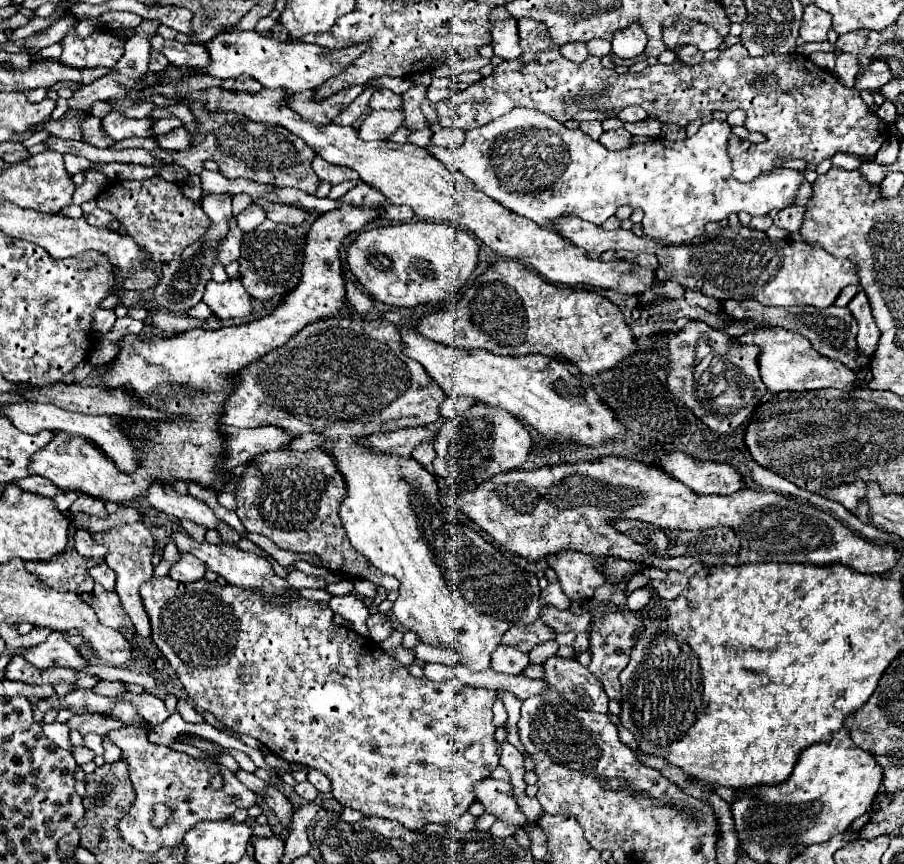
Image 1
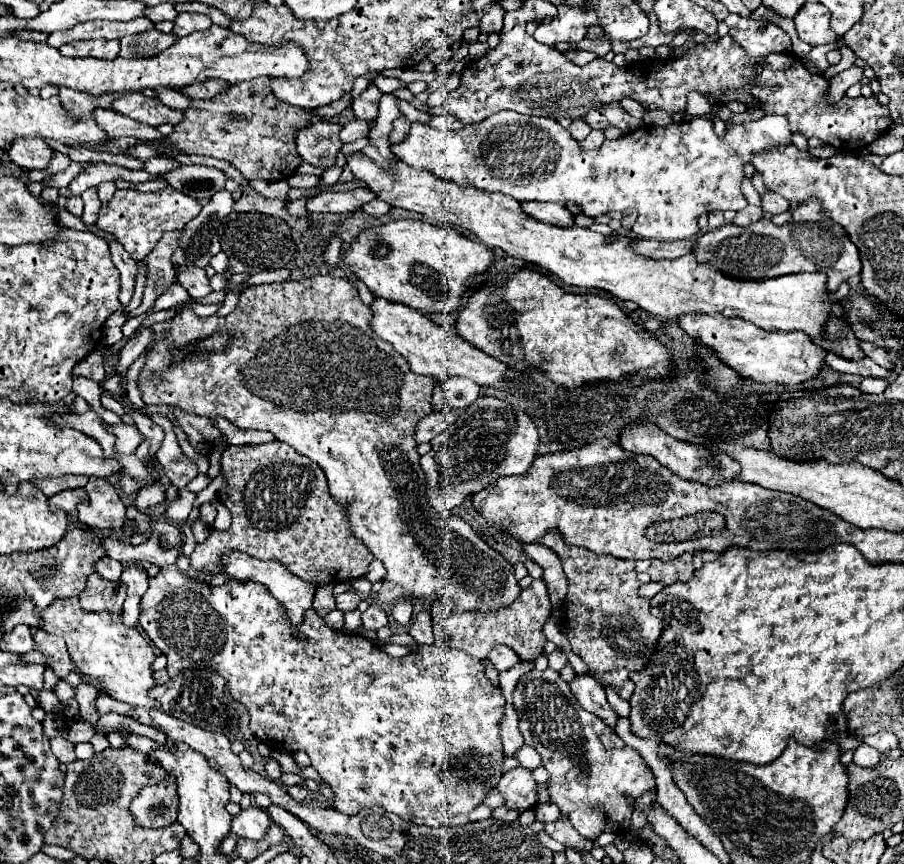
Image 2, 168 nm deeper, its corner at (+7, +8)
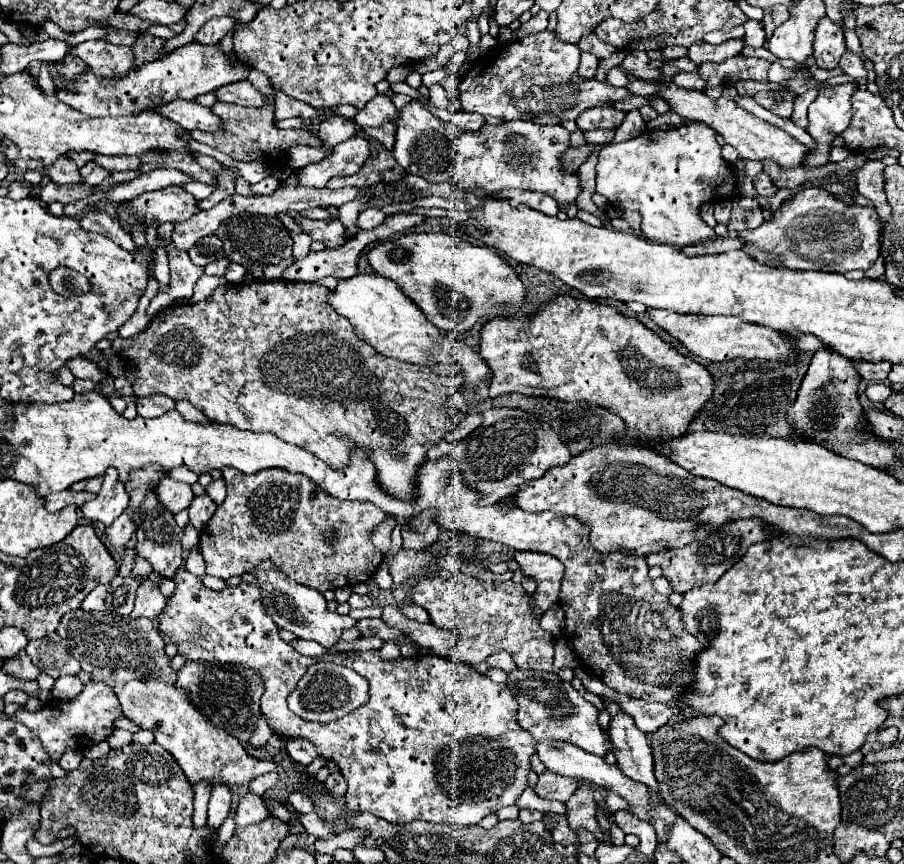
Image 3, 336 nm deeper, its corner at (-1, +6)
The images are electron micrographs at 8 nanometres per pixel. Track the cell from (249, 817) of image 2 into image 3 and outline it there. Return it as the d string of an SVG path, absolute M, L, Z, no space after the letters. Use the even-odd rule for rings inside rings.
M245 794L239 800L237 812L235 812L235 822L237 826L245 828L249 824L261 824L261 820L269 818L269 810L263 804L263 798L255 796L255 794Z

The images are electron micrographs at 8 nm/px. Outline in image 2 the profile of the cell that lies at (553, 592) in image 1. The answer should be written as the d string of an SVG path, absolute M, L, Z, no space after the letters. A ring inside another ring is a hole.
M533 580L529 588L521 590L517 600L509 608L501 608L495 612L485 612L485 614L477 610L459 612L455 608L455 602L449 598L439 598L431 602L435 646L463 650L477 660L485 660L493 646L505 644L515 650L521 662L533 662L537 656L543 654L547 640L541 628L545 620L549 618L549 614L551 614L551 602L549 602L549 592L543 580Z

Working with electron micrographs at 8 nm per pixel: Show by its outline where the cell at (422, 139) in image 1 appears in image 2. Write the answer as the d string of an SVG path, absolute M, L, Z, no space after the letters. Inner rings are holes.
M401 116L401 118L397 118L397 120L393 122L393 130L391 130L391 136L389 136L391 140L389 140L389 142L391 142L391 144L401 142L401 140L405 138L405 134L407 134L407 132L409 132L409 120L407 120L407 118L403 118L403 116Z

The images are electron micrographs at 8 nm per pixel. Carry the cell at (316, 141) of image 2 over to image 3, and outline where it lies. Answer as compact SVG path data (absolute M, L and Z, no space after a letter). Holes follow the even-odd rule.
M331 116L319 124L317 138L321 140L321 148L331 150L333 146L341 144L343 140L355 136L355 124L343 116Z

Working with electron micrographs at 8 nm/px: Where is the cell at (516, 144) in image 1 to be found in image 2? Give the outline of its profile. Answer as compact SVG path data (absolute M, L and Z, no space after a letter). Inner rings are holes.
M497 112L497 114L491 114L487 120L483 122L477 122L473 126L465 126L461 130L435 130L431 128L427 122L411 122L411 132L407 134L407 138L399 144L393 144L391 146L391 152L395 154L397 160L405 162L407 166L411 168L419 168L419 170L427 170L431 174L435 174L437 178L443 178L443 180L449 180L449 182L455 182L459 186L473 186L473 188L479 188L479 190L489 190L489 192L501 192L501 194L507 194L511 198L517 198L519 202L529 202L529 200L535 200L535 202L567 202L567 200L575 200L577 204L581 204L583 208L583 214L585 216L599 216L599 214L605 214L609 210L627 210L627 208L635 208L637 210L637 220L632 227L632 231L637 235L647 239L657 239L660 241L674 241L683 240L683 238L691 238L699 232L699 226L697 226L697 218L705 212L715 212L715 210L741 210L741 206L747 206L747 200L741 192L741 180L745 178L743 176L743 164L749 162L749 154L755 154L755 152L761 152L765 150L765 146L769 146L769 142L791 142L791 128L789 128L789 122L785 116L775 116L775 114L769 114L757 122L749 122L749 124L735 124L731 126L729 134L725 138L719 138L715 132L713 132L713 122L707 120L707 118L693 118L691 122L677 122L677 124L669 124L669 126L643 126L643 128L637 128L633 132L627 132L625 136L621 136L619 140L605 140L603 146L599 150L591 150L591 152L583 152L577 144L577 140L571 138L569 130L565 130L557 120L551 120L551 118L537 118L537 116L523 116L523 114L517 114L517 112Z

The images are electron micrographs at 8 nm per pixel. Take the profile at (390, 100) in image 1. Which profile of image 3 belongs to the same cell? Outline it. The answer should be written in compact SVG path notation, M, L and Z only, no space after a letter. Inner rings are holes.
M377 94L369 104L365 104L365 108L361 108L357 112L357 116L353 118L353 122L359 128L367 128L367 126L381 126L389 120L393 120L395 116L395 104L391 102L389 96L385 94Z

